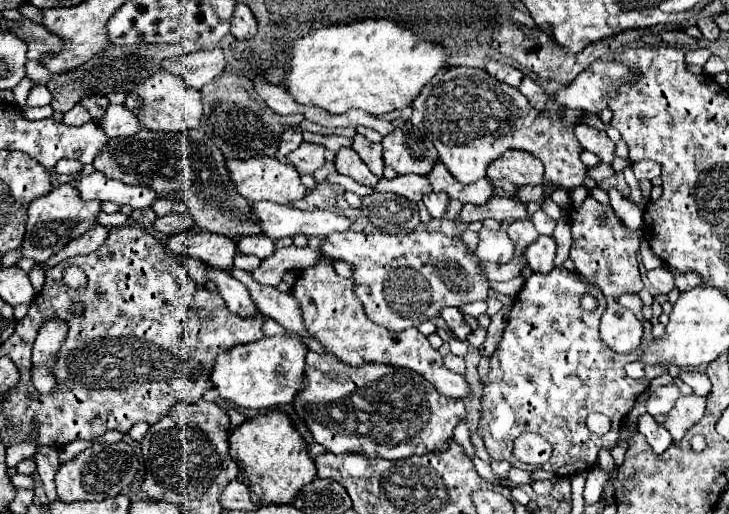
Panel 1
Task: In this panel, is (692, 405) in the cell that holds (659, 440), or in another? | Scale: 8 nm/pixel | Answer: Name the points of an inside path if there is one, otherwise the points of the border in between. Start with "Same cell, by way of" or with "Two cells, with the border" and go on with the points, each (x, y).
Two cells, with the border (654, 417), (654, 420), (658, 424), (661, 424), (662, 426), (664, 426), (666, 430), (668, 430), (670, 436), (672, 436), (673, 438), (673, 442)

